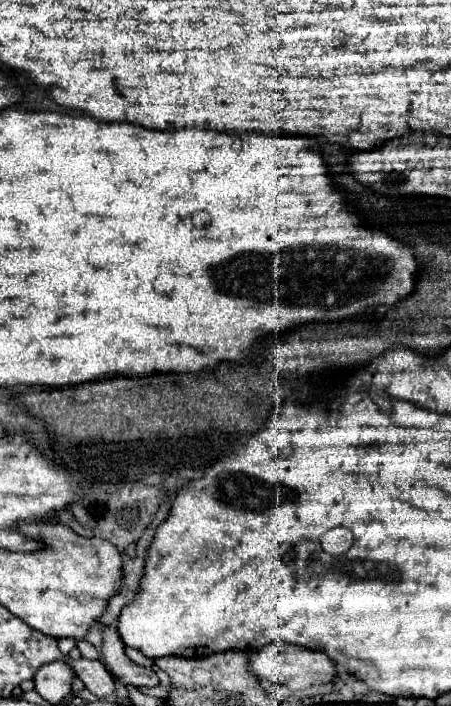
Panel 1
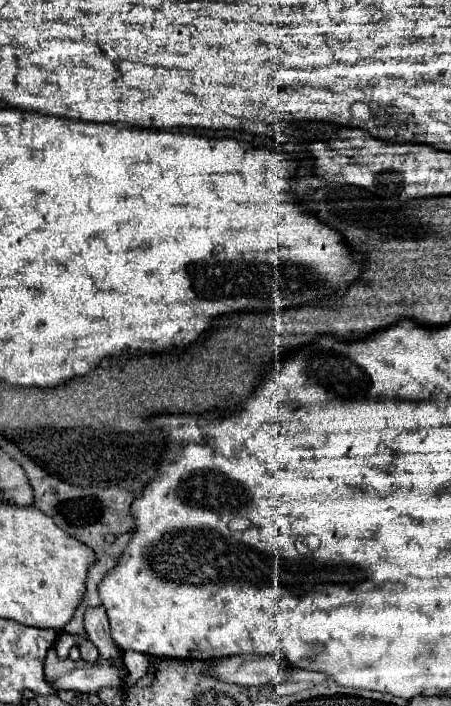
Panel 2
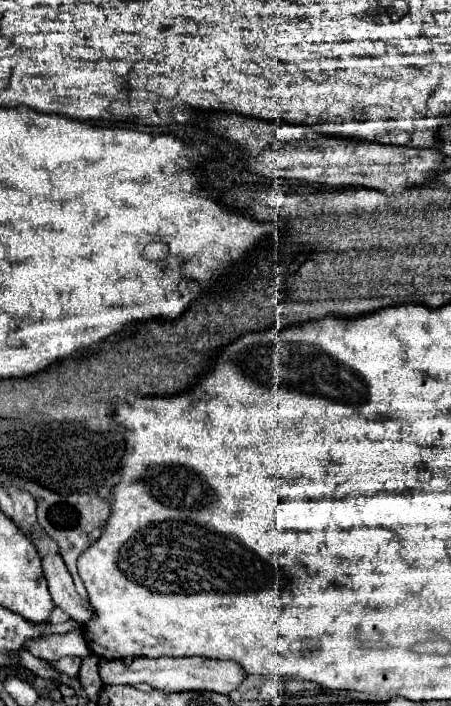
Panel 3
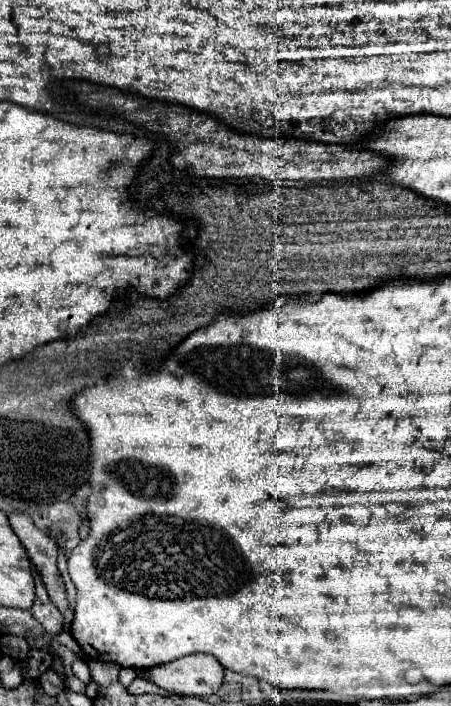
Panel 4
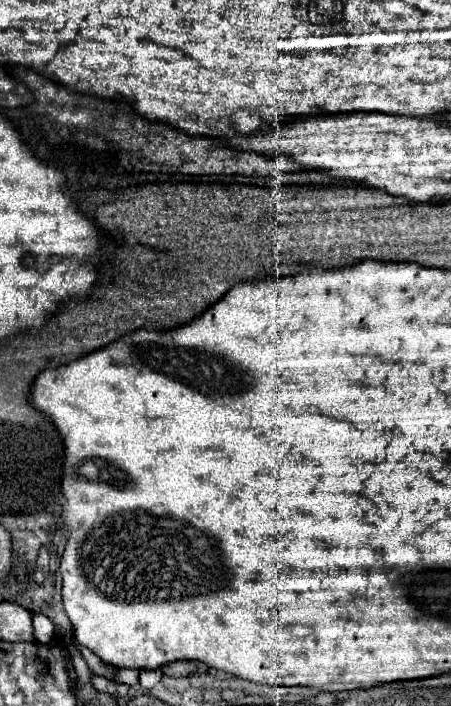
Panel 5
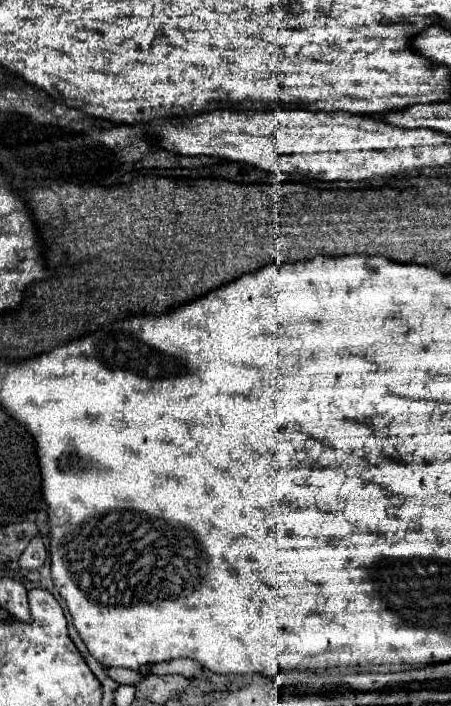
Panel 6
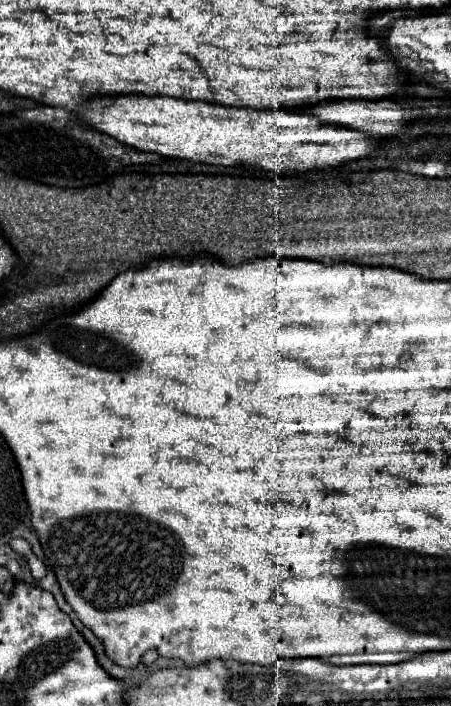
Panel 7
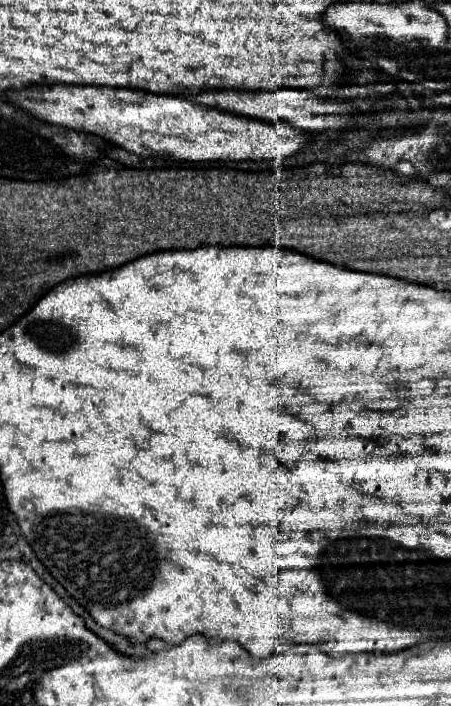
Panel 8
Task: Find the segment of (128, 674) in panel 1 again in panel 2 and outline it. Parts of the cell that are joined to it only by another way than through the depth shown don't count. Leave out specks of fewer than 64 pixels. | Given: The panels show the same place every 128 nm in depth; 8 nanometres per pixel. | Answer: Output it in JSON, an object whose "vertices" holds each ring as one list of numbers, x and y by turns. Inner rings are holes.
{"vertices":[[104,606,96,608,86,608,84,612,84,628,88,634,88,640,98,648,102,658,112,658,112,656,122,656,122,652,114,646,112,638,108,636,108,618,104,612]]}

